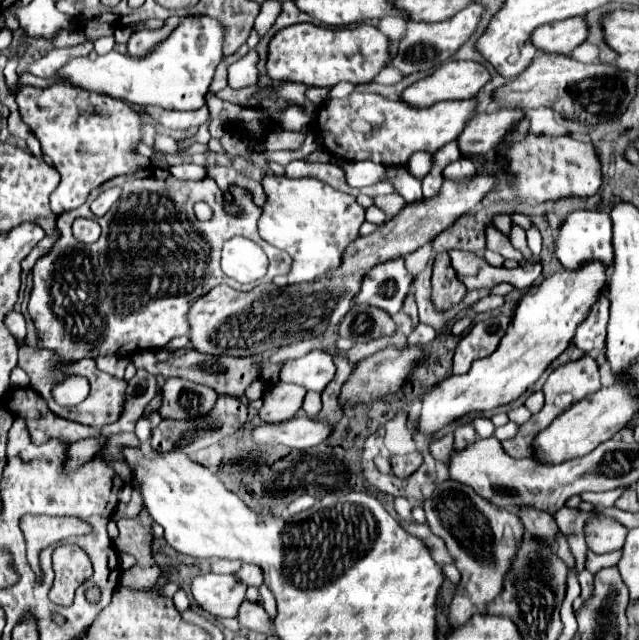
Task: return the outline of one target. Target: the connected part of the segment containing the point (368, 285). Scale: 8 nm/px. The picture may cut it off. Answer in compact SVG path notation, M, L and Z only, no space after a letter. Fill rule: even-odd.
M403 258L383 262L367 274L359 294L355 296L357 304L371 304L387 310L391 316L397 314L403 306L405 296L413 284L411 272L405 268Z

